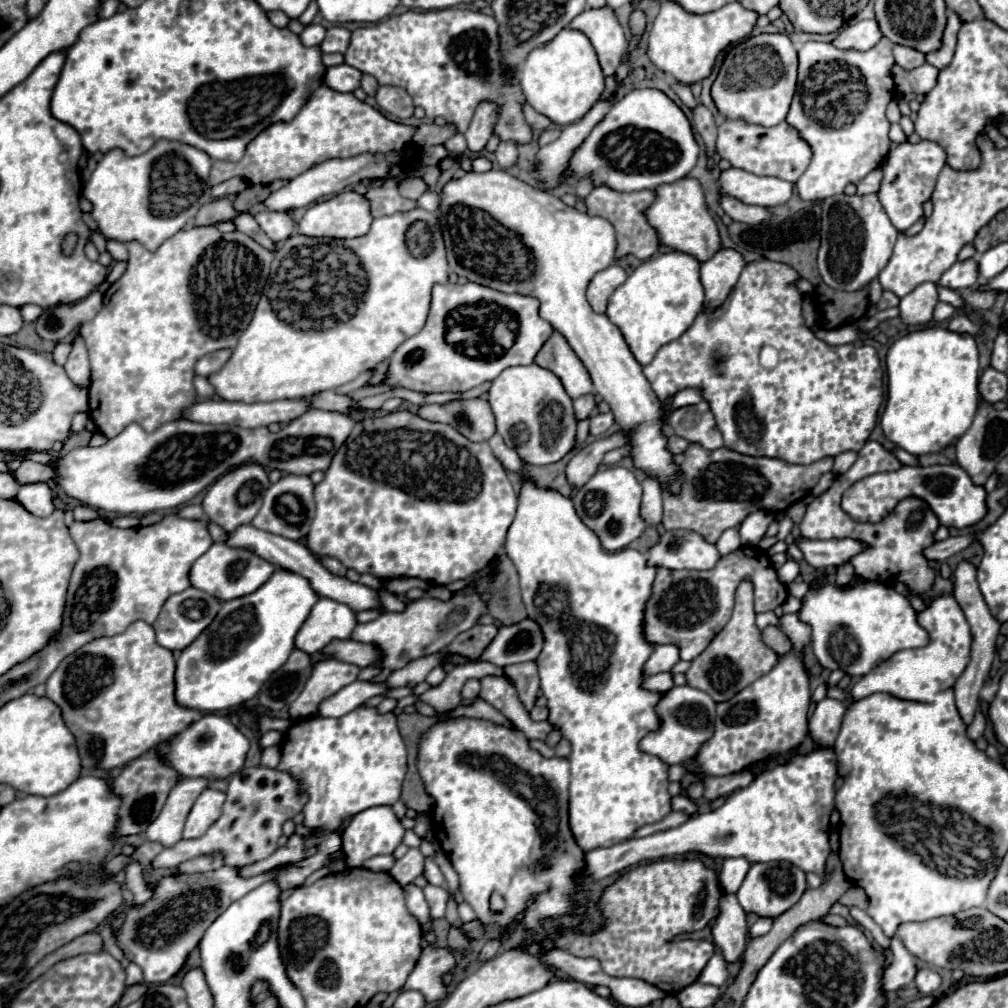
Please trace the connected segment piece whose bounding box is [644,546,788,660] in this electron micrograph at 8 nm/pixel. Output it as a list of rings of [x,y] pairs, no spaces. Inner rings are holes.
[[[742,546],[728,556],[722,556],[718,564],[712,570],[696,572],[696,570],[668,570],[660,568],[658,576],[654,580],[654,592],[646,604],[646,626],[644,634],[652,644],[676,644],[680,648],[680,658],[682,660],[694,660],[700,652],[706,650],[706,646],[712,642],[712,638],[728,624],[732,610],[734,610],[734,596],[736,588],[740,582],[752,582],[754,586],[754,610],[756,612],[768,612],[774,610],[776,606],[782,606],[788,598],[788,588],[778,580],[776,570],[772,568],[768,554],[758,548]]]

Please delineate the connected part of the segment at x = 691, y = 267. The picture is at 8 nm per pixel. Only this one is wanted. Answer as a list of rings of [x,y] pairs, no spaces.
[[[666,252],[642,262],[628,280],[614,290],[608,300],[606,316],[614,322],[634,358],[646,366],[660,346],[680,338],[704,306],[704,288],[700,284],[700,262],[684,252]]]

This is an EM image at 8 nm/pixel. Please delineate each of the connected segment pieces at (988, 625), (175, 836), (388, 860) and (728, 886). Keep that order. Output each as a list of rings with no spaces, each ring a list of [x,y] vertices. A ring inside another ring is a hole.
[[[962,560],[954,572],[954,598],[960,604],[970,628],[972,628],[972,654],[970,654],[970,664],[966,666],[966,670],[962,672],[962,676],[956,680],[954,684],[954,696],[956,696],[956,708],[960,712],[960,718],[964,720],[964,724],[968,726],[974,718],[976,706],[978,706],[978,692],[982,688],[982,684],[986,682],[988,674],[990,674],[990,666],[992,666],[992,658],[994,658],[994,650],[996,650],[996,636],[1000,630],[1000,622],[990,614],[984,596],[978,588],[976,582],[976,568],[972,562]]]
[[[180,780],[176,788],[168,794],[168,800],[158,814],[156,820],[152,820],[146,828],[146,838],[152,842],[160,842],[162,846],[170,848],[182,838],[184,820],[196,800],[196,796],[208,786],[208,780]]]
[[[374,856],[372,860],[364,862],[364,868],[372,872],[388,872],[394,866],[394,862],[396,862],[394,856]]]
[[[728,858],[724,860],[718,878],[720,878],[720,886],[724,888],[724,892],[736,892],[748,872],[750,864],[744,858]]]

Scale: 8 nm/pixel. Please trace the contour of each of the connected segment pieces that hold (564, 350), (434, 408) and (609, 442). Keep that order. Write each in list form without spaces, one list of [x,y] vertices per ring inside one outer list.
[[[552,332],[552,336],[548,338],[548,344],[544,344],[544,348],[536,354],[534,362],[554,372],[564,384],[570,398],[580,398],[584,394],[594,392],[588,370],[584,368],[580,358],[574,354],[574,350],[568,346],[562,334]]]
[[[484,398],[422,406],[418,416],[432,422],[452,424],[460,434],[464,434],[472,442],[484,442],[496,432],[492,408]]]
[[[620,430],[620,432],[616,432],[608,438],[600,438],[600,440],[594,440],[590,444],[586,444],[582,450],[578,450],[574,454],[574,458],[570,460],[570,464],[566,468],[568,484],[572,488],[582,488],[590,480],[590,476],[596,472],[596,468],[600,466],[602,456],[608,450],[626,446],[626,442],[628,442],[628,436]]]

